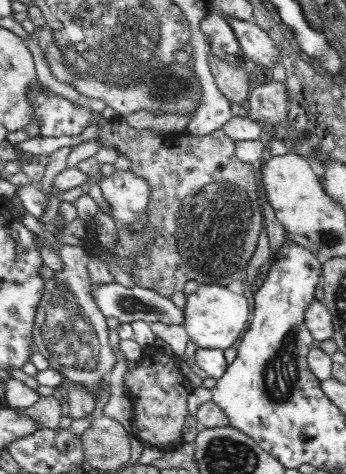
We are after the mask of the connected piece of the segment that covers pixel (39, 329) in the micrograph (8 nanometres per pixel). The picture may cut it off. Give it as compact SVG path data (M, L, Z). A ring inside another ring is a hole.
M63 244L59 256L64 262L64 269L44 279L44 291L37 305L34 319L35 347L53 369L69 379L71 385L89 389L96 399L100 385L106 382L106 375L114 369L118 360L108 340L107 318L92 296L88 274L90 255L76 246Z

